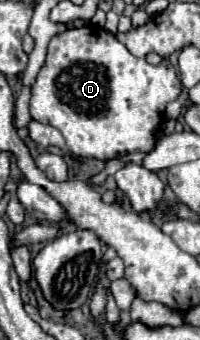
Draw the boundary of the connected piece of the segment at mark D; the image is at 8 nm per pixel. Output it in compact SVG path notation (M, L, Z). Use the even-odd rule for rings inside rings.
M90 24L64 30L50 40L46 62L32 86L30 114L32 120L58 128L64 134L66 146L72 154L82 158L112 160L118 154L150 152L154 148L158 140L154 130L164 122L164 108L168 102L178 98L180 88L182 84L178 80L176 68L168 58L164 58L158 66L152 66L144 58L132 56L130 50L114 34L96 24Z

